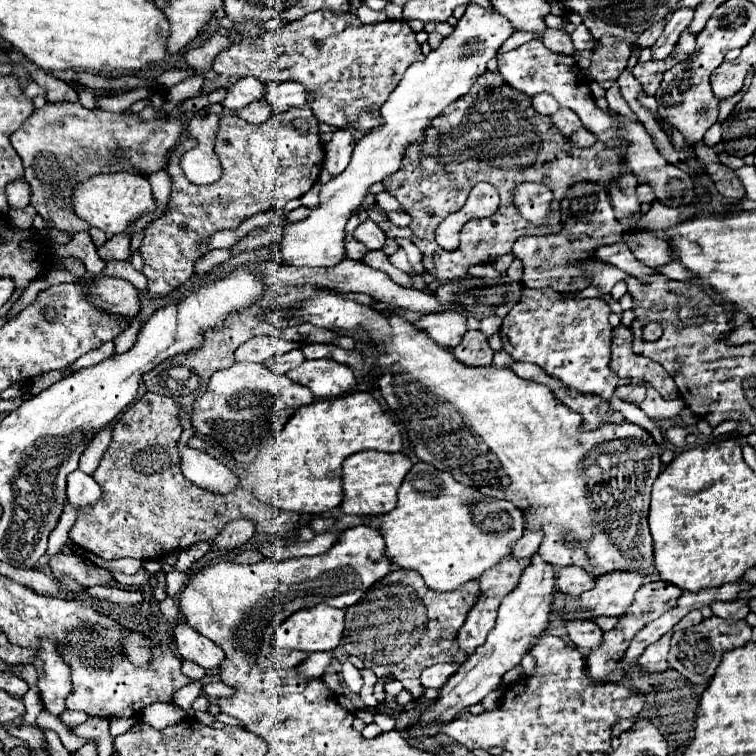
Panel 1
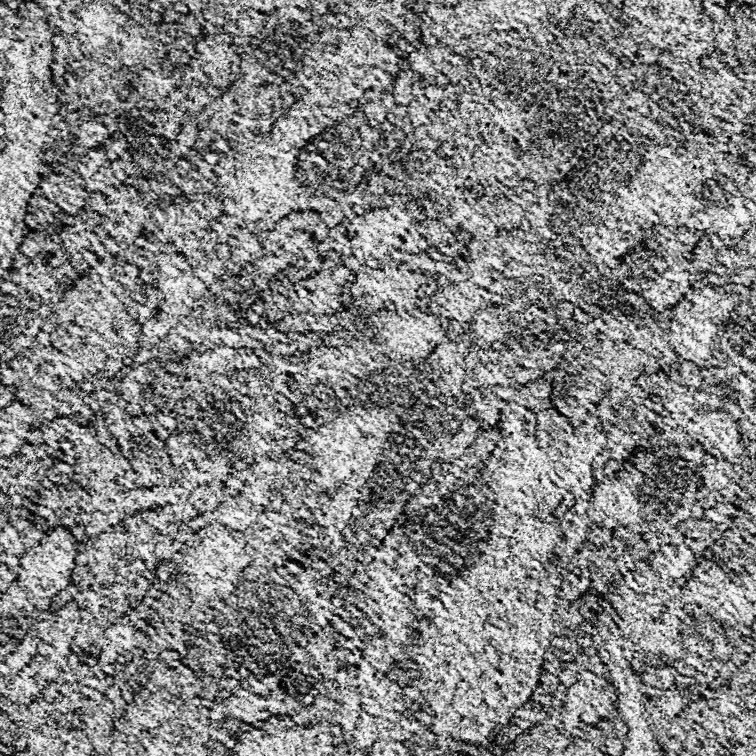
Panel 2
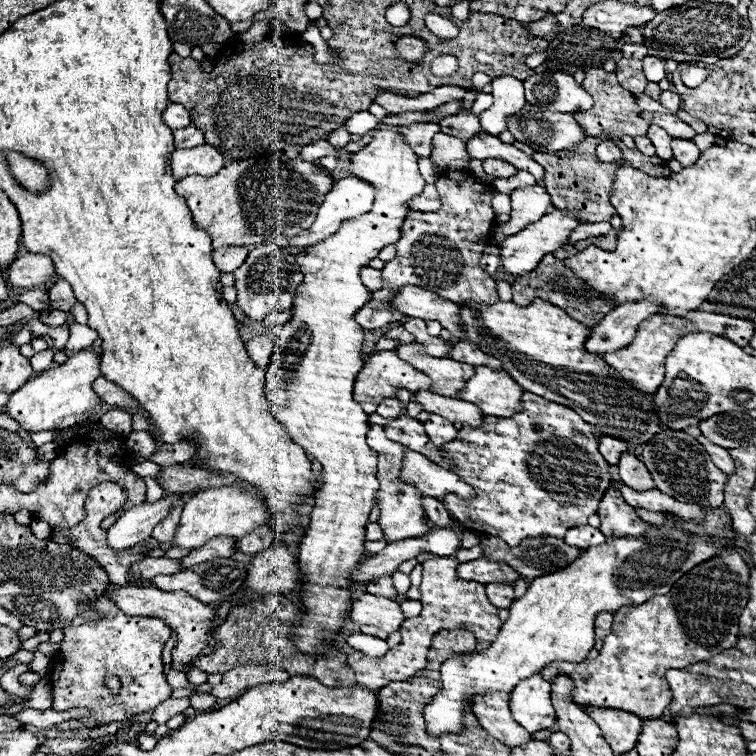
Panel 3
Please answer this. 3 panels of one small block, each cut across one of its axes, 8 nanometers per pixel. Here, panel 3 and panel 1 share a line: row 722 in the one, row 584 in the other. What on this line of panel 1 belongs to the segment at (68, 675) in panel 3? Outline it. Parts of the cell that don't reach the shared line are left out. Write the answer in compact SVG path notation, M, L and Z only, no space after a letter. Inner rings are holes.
M60 552L60 554L50 556L50 566L52 566L52 572L54 572L56 578L60 578L64 574L70 574L76 582L80 582L86 588L96 586L96 584L110 586L110 582L114 580L108 570L94 566L88 558L78 556L76 552L72 552L72 554L62 554Z

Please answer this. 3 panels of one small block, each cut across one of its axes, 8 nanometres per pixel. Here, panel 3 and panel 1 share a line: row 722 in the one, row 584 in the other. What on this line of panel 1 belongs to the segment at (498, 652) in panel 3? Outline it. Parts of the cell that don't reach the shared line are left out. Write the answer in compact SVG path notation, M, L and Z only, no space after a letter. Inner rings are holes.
M418 462L412 466L398 490L398 504L392 512L382 516L342 516L340 520L376 528L386 542L386 558L402 570L418 572L424 578L426 586L438 592L450 592L470 580L480 578L488 568L492 568L504 556L508 556L516 540L524 534L524 514L512 502L484 496L478 488L464 486L456 482L452 474L440 472L426 462Z

